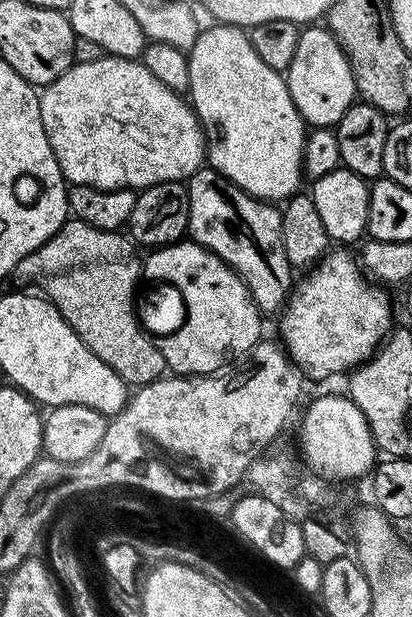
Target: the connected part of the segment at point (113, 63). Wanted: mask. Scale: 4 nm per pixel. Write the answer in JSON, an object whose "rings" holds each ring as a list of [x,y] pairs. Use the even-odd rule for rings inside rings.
{"rings":[[[104,57],[86,63],[74,62],[73,66],[65,70],[54,83],[49,83],[43,88],[39,98],[45,136],[48,137],[57,163],[61,166],[62,175],[70,184],[78,187],[97,187],[101,191],[144,189],[154,187],[157,183],[179,183],[188,180],[189,176],[203,166],[203,128],[197,120],[196,111],[178,92],[167,89],[167,85],[163,85],[163,81],[159,81],[159,77],[155,77],[155,73],[151,73],[151,69],[147,69],[144,63],[138,60]]]}

